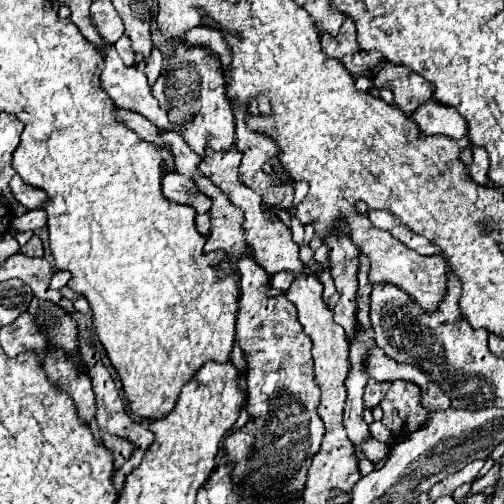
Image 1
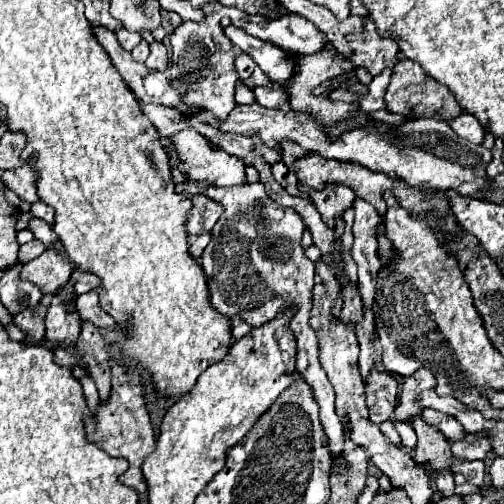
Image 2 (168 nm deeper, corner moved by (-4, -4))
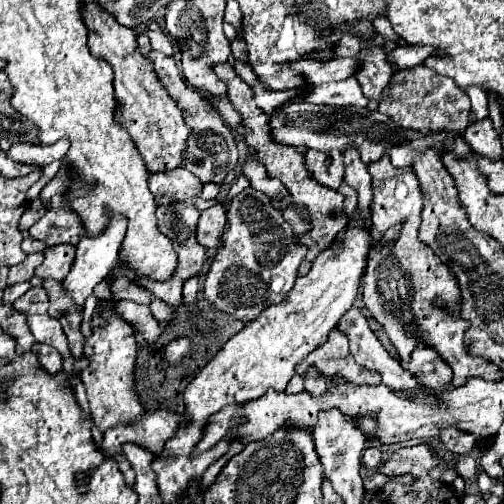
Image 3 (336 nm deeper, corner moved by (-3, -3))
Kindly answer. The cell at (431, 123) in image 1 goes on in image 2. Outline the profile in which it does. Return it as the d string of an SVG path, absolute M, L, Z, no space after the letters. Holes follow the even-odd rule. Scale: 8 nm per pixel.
M468 112L448 120L448 126L460 136L460 138L466 138L470 140L472 144L482 144L484 140L484 128L480 126L480 122L476 122L476 118Z

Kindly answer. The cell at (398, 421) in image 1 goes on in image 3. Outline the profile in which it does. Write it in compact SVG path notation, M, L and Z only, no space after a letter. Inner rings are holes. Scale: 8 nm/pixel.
M419 343L411 353L411 361L401 363L401 365L419 383L425 383L429 389L447 385L453 379L453 369L441 359L441 355L433 347L425 345L425 343Z

